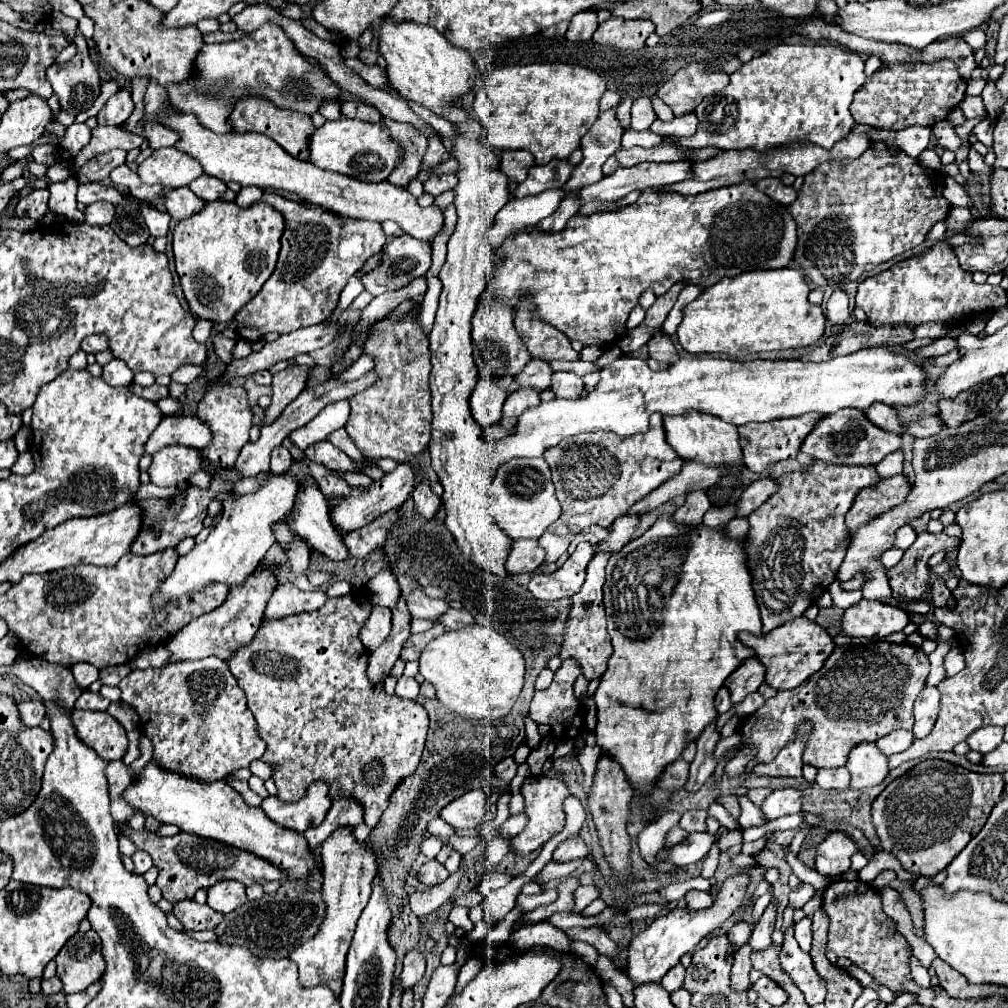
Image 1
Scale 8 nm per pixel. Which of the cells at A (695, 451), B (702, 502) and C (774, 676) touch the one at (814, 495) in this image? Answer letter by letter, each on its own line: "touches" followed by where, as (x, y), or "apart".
A: apart
B: apart
C: touches (783, 623)

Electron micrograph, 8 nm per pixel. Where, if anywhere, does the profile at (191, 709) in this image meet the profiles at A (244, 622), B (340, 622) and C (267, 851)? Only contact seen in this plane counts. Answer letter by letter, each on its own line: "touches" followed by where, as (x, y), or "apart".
A: touches (200, 658)
B: touches (248, 708)
C: touches (186, 774)

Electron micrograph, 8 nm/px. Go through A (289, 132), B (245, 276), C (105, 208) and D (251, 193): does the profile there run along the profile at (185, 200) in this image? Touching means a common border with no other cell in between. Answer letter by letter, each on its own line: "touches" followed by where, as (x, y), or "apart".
A: apart
B: touches (194, 214)
C: apart
D: apart

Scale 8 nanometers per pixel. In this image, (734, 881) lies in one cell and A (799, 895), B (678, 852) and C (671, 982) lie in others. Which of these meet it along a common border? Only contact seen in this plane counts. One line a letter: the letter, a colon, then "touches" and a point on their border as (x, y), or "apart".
A: apart
B: apart
C: touches (668, 971)

